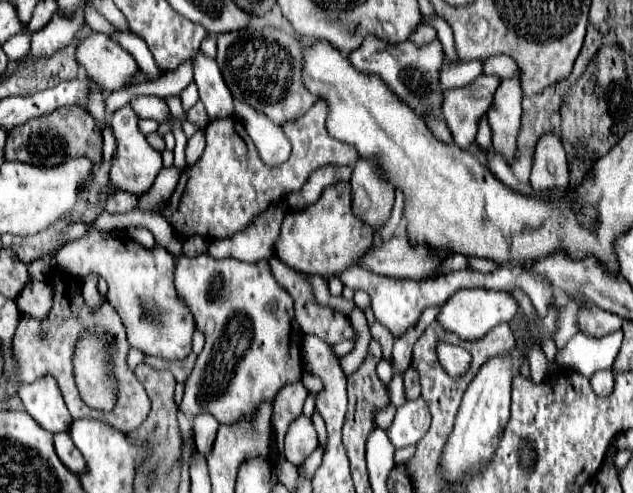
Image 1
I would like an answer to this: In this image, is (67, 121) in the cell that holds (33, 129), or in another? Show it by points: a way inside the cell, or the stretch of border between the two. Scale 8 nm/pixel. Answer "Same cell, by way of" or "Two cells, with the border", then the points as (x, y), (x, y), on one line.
Same cell, by way of (48, 122)

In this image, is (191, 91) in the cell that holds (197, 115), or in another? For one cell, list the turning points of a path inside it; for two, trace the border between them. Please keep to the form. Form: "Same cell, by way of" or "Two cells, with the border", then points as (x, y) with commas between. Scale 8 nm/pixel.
Two cells, with the border (187, 113), (199, 101), (199, 99)

